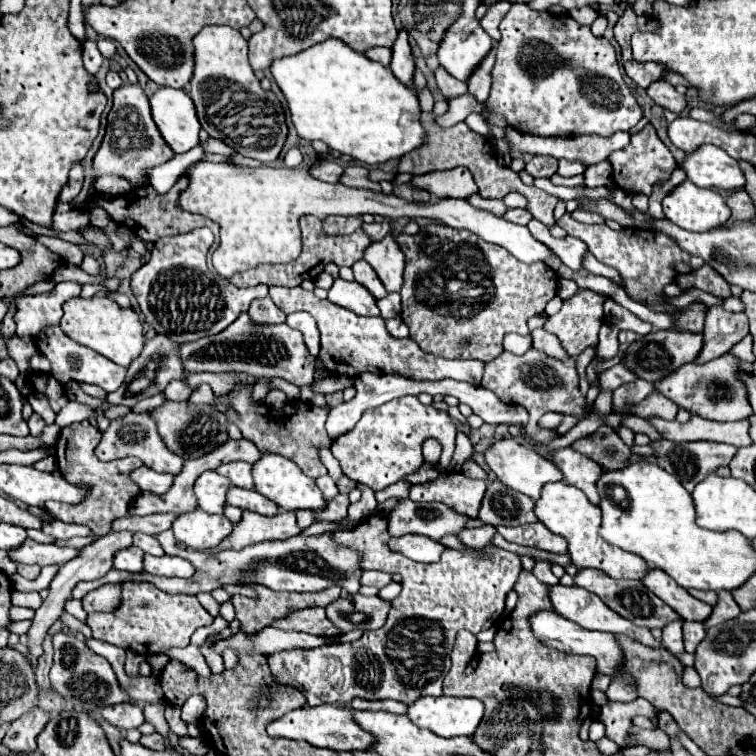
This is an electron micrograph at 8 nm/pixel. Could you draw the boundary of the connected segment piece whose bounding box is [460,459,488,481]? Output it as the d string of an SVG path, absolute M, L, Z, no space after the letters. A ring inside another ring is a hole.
M466 459L460 471L462 471L464 475L468 475L468 477L476 477L476 479L484 479L484 481L488 479L488 473L486 473L474 459Z

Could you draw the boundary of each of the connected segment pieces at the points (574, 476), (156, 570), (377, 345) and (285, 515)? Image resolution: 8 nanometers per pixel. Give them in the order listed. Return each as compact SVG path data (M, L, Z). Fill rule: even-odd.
M562 447L552 451L550 461L562 471L566 483L584 491L588 501L598 505L600 497L596 493L596 479L602 475L604 469L596 461L588 459L586 455L580 455L572 447Z
M144 555L144 571L152 575L164 575L164 577L192 577L194 567L174 555L162 555L162 557L152 557Z
M270 285L270 297L272 301L284 311L308 311L318 323L320 331L320 359L324 361L326 369L330 373L340 375L358 375L364 371L370 373L400 373L412 379L444 379L452 377L456 381L468 381L472 385L480 385L482 373L484 373L484 361L472 359L472 361L448 361L430 353L424 353L416 341L410 337L396 339L388 333L384 319L378 317L360 317L354 311L348 311L346 307L340 307L336 303L330 303L328 299L320 301L312 291L304 291L302 287L282 287L282 285Z
M244 511L242 519L234 523L232 533L226 537L226 545L230 545L230 549L244 549L254 543L288 539L298 533L300 527L296 525L296 515L292 511L280 511L272 517L264 517L254 511Z

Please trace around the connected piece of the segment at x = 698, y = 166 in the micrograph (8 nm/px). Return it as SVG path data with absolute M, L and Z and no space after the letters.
M700 145L696 151L686 153L680 169L700 187L732 191L744 187L746 183L738 161L716 145Z

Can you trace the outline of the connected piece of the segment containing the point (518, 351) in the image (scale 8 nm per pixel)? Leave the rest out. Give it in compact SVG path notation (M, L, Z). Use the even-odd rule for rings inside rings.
M514 333L505 335L503 340L503 347L506 351L513 353L514 355L524 355L532 345L532 339L530 335L521 336Z

